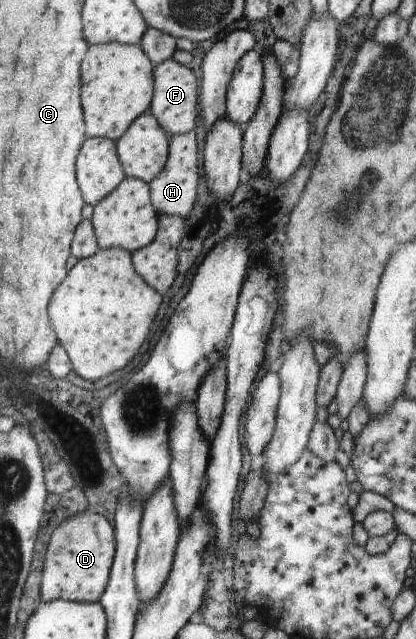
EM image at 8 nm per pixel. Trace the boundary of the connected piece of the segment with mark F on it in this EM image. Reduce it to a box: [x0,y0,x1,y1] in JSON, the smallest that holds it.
[151,60,197,135]

